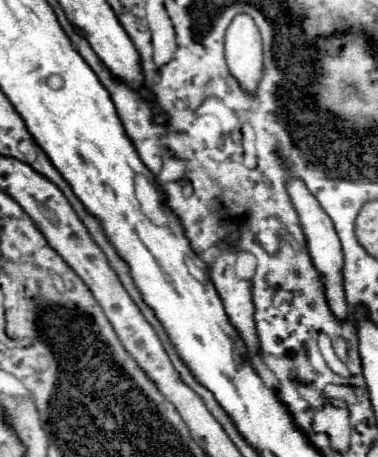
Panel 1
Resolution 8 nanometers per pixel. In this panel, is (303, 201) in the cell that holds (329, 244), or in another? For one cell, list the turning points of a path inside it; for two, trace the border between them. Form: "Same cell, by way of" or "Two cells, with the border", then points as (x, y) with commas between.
Same cell, by way of (309, 224)

